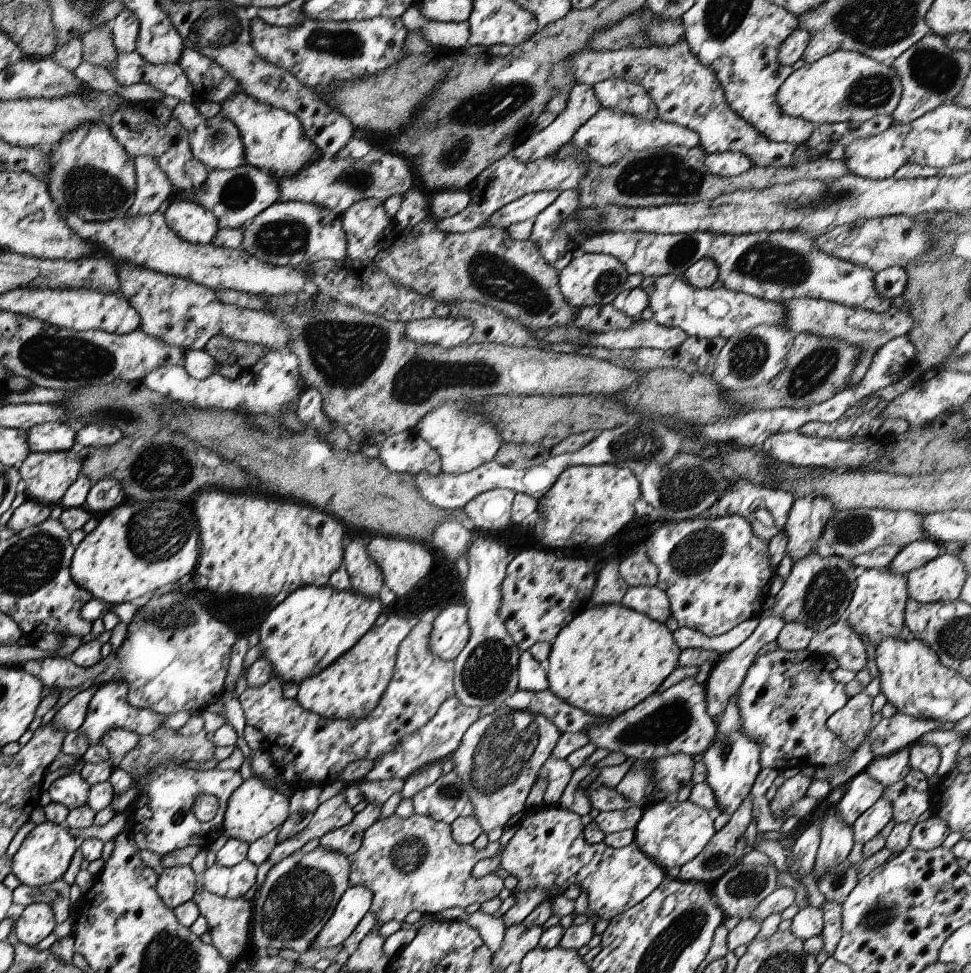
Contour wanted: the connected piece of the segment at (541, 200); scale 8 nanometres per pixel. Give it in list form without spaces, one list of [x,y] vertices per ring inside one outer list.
[[[544,191],[531,192],[521,196],[518,200],[512,201],[500,210],[496,210],[486,222],[484,227],[489,226],[496,230],[504,231],[508,226],[534,218],[540,214],[546,207],[550,206],[558,198],[561,192]]]

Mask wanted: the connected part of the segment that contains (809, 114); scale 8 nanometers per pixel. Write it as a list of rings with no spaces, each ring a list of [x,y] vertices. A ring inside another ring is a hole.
[[[835,50],[832,54],[822,56],[812,64],[804,64],[793,71],[778,88],[776,102],[785,117],[800,118],[812,124],[834,124],[840,122],[864,122],[876,116],[890,116],[898,106],[902,92],[902,81],[896,70],[876,62],[873,58],[856,51]]]

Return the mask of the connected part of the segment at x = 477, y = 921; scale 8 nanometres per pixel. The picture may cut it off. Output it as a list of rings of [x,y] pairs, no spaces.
[[[464,909],[448,910],[443,914],[446,921],[462,921],[476,928],[492,953],[500,948],[506,927],[502,917],[496,918],[496,916],[486,914],[478,909],[473,914],[468,914]]]

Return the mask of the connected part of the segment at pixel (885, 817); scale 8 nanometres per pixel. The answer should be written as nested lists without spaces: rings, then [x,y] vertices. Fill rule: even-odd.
[[[880,797],[868,810],[854,821],[852,830],[854,842],[866,844],[876,838],[880,831],[893,819],[893,810],[890,800]]]

